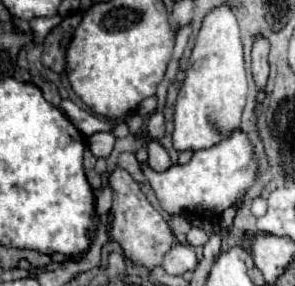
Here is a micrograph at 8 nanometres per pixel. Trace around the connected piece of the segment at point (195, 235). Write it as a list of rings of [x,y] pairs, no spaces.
[[[191,226],[189,234],[187,234],[187,242],[191,246],[203,246],[209,240],[209,232],[203,226]]]

